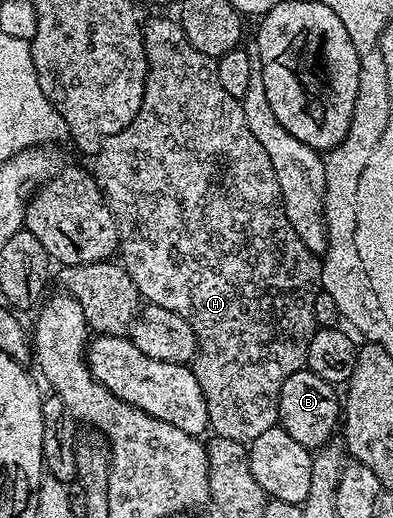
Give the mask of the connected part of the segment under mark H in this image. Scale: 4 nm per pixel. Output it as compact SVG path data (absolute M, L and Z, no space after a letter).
M156 16L152 21L145 23L142 28L144 34L144 53L148 59L148 77L144 80L144 97L138 114L134 114L134 122L118 134L104 140L99 152L95 153L96 168L94 175L100 193L116 219L116 229L120 235L118 249L119 263L130 274L134 286L141 297L149 304L157 304L190 322L196 335L196 359L191 361L190 367L198 378L198 386L202 386L202 394L206 398L208 411L208 426L215 435L222 438L234 438L234 442L249 445L258 434L266 434L266 430L277 427L280 415L278 414L278 398L282 390L282 382L290 378L290 374L301 371L308 359L310 338L316 331L317 325L314 316L314 300L316 293L321 291L320 274L321 261L317 253L311 252L304 243L295 238L280 240L272 236L272 227L276 219L281 219L282 205L278 178L274 174L274 166L270 166L270 154L262 150L258 138L250 132L246 122L243 103L237 97L226 94L222 82L218 82L218 66L213 57L202 54L202 50L194 50L182 30L179 19L168 16Z

